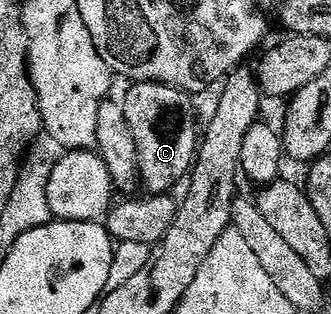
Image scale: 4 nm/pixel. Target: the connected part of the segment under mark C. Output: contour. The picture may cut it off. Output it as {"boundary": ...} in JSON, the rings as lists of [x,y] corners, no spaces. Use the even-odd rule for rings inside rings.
{"boundary":[[[141,81],[132,84],[130,88],[121,104],[129,131],[137,143],[142,188],[151,195],[170,194],[171,188],[190,174],[201,141],[201,125],[195,122],[192,94],[156,81]]]}

